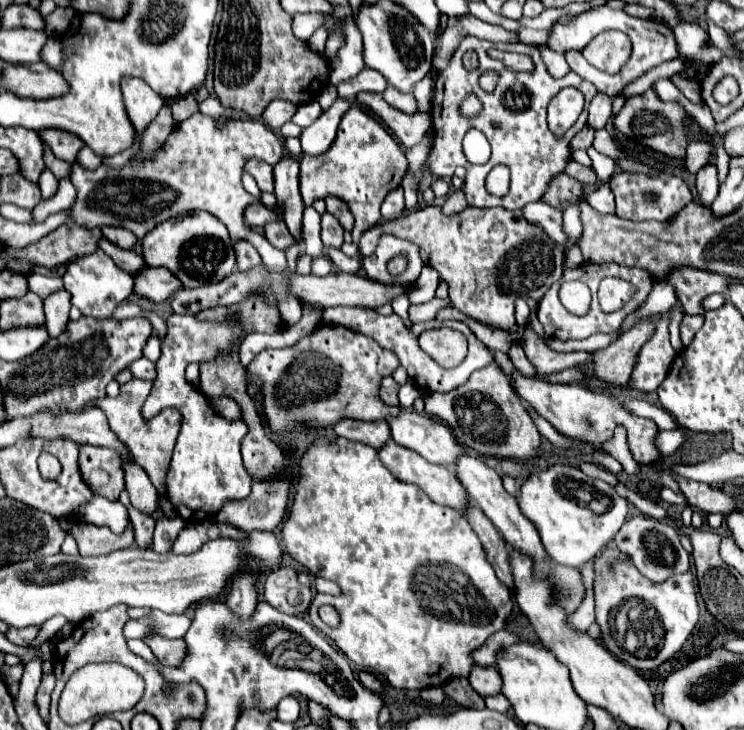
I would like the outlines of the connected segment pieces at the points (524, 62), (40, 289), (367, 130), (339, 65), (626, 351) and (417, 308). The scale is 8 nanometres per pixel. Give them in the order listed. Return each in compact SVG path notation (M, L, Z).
M491 48L488 51L490 57L499 59L504 62L507 69L518 72L518 71L532 71L534 63L528 55L519 54L515 52L507 52L498 49Z
M31 275L29 277L29 287L31 291L35 291L41 299L45 299L47 295L51 295L57 289L63 289L63 279L61 277L47 277L47 275Z
M353 105L341 119L337 139L331 145L331 151L317 157L303 155L301 195L305 205L313 205L313 201L323 199L327 195L337 195L347 201L351 213L355 215L355 224L351 231L353 243L359 245L359 237L381 219L381 201L389 191L401 185L407 167L409 163L399 143L393 141L393 137L387 137L387 131L369 113Z
M347 19L347 23L343 25L343 31L347 35L347 43L345 47L339 51L339 55L331 61L331 79L329 83L333 83L335 87L347 79L353 79L363 67L363 57L361 57L361 35L353 23L353 19Z
M641 319L627 333L623 333L615 343L607 349L599 349L593 353L593 375L607 383L627 385L631 371L635 367L635 357L645 345L647 339L655 333L653 319Z
M431 299L431 301L427 301L427 303L423 303L423 305L411 305L409 307L409 321L429 321L429 319L435 319L435 315L437 315L437 311L441 309L441 307L445 307L445 305L451 305L451 301L449 299Z

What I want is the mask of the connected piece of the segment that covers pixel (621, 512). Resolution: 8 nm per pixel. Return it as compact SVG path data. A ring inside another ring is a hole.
M569 463L533 471L521 485L517 503L523 515L535 523L549 557L569 567L579 567L595 557L615 537L627 515L627 501L611 485L587 477Z

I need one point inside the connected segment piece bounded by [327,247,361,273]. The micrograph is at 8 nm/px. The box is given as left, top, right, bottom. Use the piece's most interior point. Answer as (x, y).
(347, 264)

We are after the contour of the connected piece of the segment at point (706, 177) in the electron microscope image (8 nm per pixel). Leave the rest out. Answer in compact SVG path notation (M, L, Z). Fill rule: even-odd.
M707 165L703 167L699 173L697 173L697 193L699 193L699 199L703 203L703 207L709 207L717 195L717 189L719 189L719 183L717 183L717 169L715 165Z

